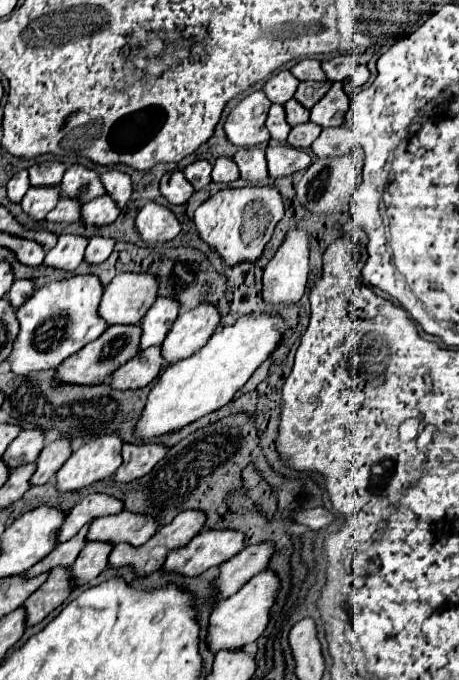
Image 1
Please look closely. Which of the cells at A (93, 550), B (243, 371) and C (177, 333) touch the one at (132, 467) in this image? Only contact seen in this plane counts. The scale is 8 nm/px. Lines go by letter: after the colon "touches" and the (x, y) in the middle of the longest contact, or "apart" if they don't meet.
A: apart
B: touches (147, 440)
C: apart

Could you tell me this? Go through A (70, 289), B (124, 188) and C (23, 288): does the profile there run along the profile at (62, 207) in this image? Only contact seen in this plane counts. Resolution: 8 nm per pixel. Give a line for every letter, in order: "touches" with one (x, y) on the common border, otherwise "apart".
A: apart
B: apart
C: apart

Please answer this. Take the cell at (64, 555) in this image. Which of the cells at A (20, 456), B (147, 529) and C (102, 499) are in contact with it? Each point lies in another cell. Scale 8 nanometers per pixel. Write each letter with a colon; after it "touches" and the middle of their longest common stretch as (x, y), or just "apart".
A: apart
B: touches (87, 533)
C: touches (74, 535)

